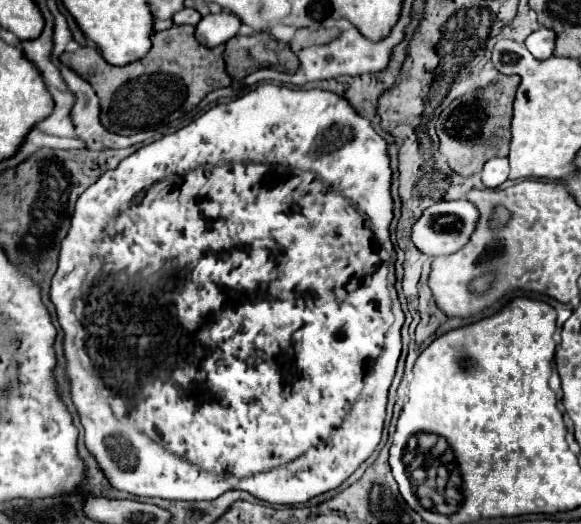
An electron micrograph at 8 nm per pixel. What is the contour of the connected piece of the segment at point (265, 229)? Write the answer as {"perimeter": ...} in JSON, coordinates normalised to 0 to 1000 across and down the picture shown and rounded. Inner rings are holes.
{"perimeter":[[[458,158],[458,162],[444,162],[444,166],[441,166],[441,170],[434,170],[434,174],[430,174],[430,177],[423,177],[423,181],[417,181],[417,185],[413,185],[413,189],[403,189],[403,193],[396,193],[396,197],[375,197],[375,200],[368,200],[368,204],[365,204],[365,208],[358,208],[358,212],[355,212],[355,216],[351,216],[351,219],[348,219],[348,223],[341,223],[341,227],[334,227],[334,231],[330,231],[330,235],[327,235],[327,239],[320,239],[320,242],[313,242],[313,246],[306,246],[306,250],[303,250],[303,254],[293,254],[293,258],[282,258],[282,261],[279,261],[279,265],[272,265],[272,269],[265,269],[265,273],[255,273],[255,277],[248,277],[248,281],[241,281],[241,284],[238,284],[238,288],[231,288],[231,292],[227,292],[227,296],[224,296],[224,300],[217,300],[217,303],[213,303],[213,307],[207,307],[207,315],[203,315],[203,319],[200,319],[200,323],[189,323],[189,326],[182,326],[182,330],[179,330],[179,334],[176,334],[176,338],[172,338],[172,342],[169,342],[169,345],[165,345],[165,349],[162,349],[162,353],[155,353],[155,357],[151,357],[151,361],[148,361],[148,365],[145,365],[145,368],[141,368],[141,372],[138,372],[138,380],[134,380],[134,384],[131,384],[131,399],[127,399],[127,410],[124,410],[124,429],[120,429],[120,441],[117,441],[117,448],[114,448],[114,452],[110,452],[110,456],[107,456],[107,471],[103,471],[103,490],[100,490],[100,517],[96,517],[96,521],[93,521],[93,529],[90,529],[90,548],[86,548],[86,571],[90,571],[90,578],[93,578],[93,586],[96,586],[96,597],[100,597],[100,616],[103,616],[103,624],[107,624],[107,628],[110,628],[110,677],[114,677],[114,719],[117,719],[117,731],[120,731],[120,754],[124,754],[124,769],[127,769],[127,777],[131,777],[131,784],[134,784],[134,792],[138,792],[138,803],[141,803],[141,815],[145,815],[145,823],[148,823],[148,857],[151,857],[151,861],[155,861],[155,865],[158,865],[158,868],[162,868],[162,876],[165,876],[165,880],[169,880],[169,887],[172,887],[172,895],[176,895],[176,903],[179,903],[179,910],[182,910],[182,914],[186,914],[186,922],[189,922],[189,926],[193,926],[193,929],[196,929],[196,933],[203,933],[203,937],[217,937],[217,941],[224,941],[224,945],[238,945],[238,948],[275,948],[275,952],[317,952],[317,956],[351,956],[351,952],[358,952],[358,956],[361,956],[361,952],[365,952],[365,945],[372,945],[372,948],[379,948],[379,945],[382,945],[382,941],[389,941],[389,937],[396,937],[396,933],[417,933],[417,937],[427,937],[427,941],[430,941],[430,945],[437,945],[437,948],[441,948],[441,952],[451,952],[451,956],[461,956],[461,960],[468,960],[468,964],[520,964],[520,960],[527,960],[527,956],[530,956],[530,952],[537,952],[537,948],[544,948],[544,945],[554,945],[554,941],[561,941],[561,937],[571,937],[571,933],[582,933],[582,929],[585,929],[585,926],[589,926],[589,922],[592,922],[592,918],[596,918],[596,914],[599,914],[599,910],[602,910],[602,906],[606,906],[606,903],[609,903],[609,899],[613,899],[613,895],[616,895],[616,891],[620,891],[620,887],[623,887],[623,884],[627,884],[627,880],[630,880],[630,876],[633,876],[633,872],[637,872],[637,868],[640,868],[640,861],[644,861],[644,857],[647,857],[647,853],[651,853],[651,845],[654,845],[654,834],[657,834],[657,815],[661,815],[661,796],[664,796],[664,769],[668,769],[668,742],[671,742],[671,735],[675,735],[675,723],[678,723],[678,708],[682,708],[682,693],[685,693],[685,681],[688,681],[688,670],[692,670],[692,651],[688,651],[688,628],[692,628],[692,620],[695,620],[695,594],[692,594],[692,586],[688,586],[688,571],[685,571],[685,559],[682,559],[682,548],[678,548],[678,540],[682,540],[682,529],[678,529],[678,498],[682,498],[682,479],[678,479],[678,468],[675,468],[675,456],[671,456],[671,426],[675,426],[675,418],[678,418],[678,380],[675,380],[675,368],[671,368],[671,353],[675,353],[675,323],[671,323],[671,296],[668,296],[668,273],[664,273],[664,269],[661,269],[661,265],[657,265],[657,261],[654,261],[654,258],[651,258],[651,254],[647,254],[647,250],[644,250],[644,242],[640,242],[640,235],[637,235],[637,231],[633,231],[633,227],[630,227],[630,223],[623,223],[623,219],[620,219],[620,216],[613,216],[613,212],[609,212],[609,204],[606,204],[606,200],[602,200],[602,197],[599,197],[599,193],[596,193],[596,189],[592,189],[592,185],[585,185],[585,181],[578,181],[578,177],[571,177],[571,174],[558,174],[558,170],[496,170],[496,166],[489,166],[489,162],[468,162],[468,158]],[[475,303],[492,303],[492,315],[485,315],[485,311],[475,311]],[[671,494],[675,494],[675,552],[671,552],[671,540],[668,540],[668,521],[671,521]],[[251,685],[272,685],[272,689],[275,689],[275,685],[279,685],[279,689],[282,689],[282,708],[279,708],[279,716],[275,716],[275,708],[272,708],[272,716],[262,716],[262,719],[265,719],[265,723],[275,723],[275,727],[282,727],[282,731],[262,731],[262,739],[255,739],[255,746],[244,746],[244,748],[248,748],[248,761],[241,761],[241,769],[234,769],[234,777],[227,777],[227,781],[220,781],[220,777],[213,777],[213,769],[203,769],[203,761],[193,761],[193,754],[186,754],[186,750],[234,750],[234,746],[238,746],[238,742],[234,742],[234,735],[244,735],[244,739],[248,739],[248,689],[251,689]]]}

